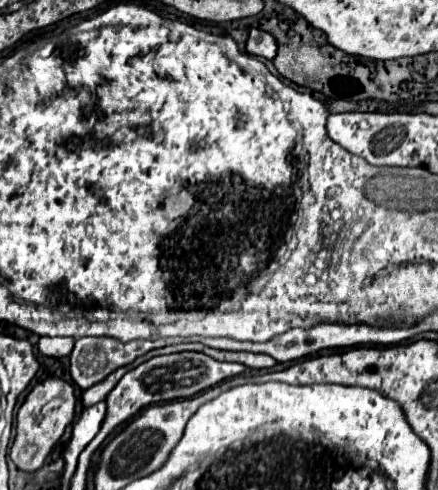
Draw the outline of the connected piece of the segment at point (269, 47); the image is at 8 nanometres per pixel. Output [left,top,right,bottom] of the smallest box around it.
[246,28,276,60]

